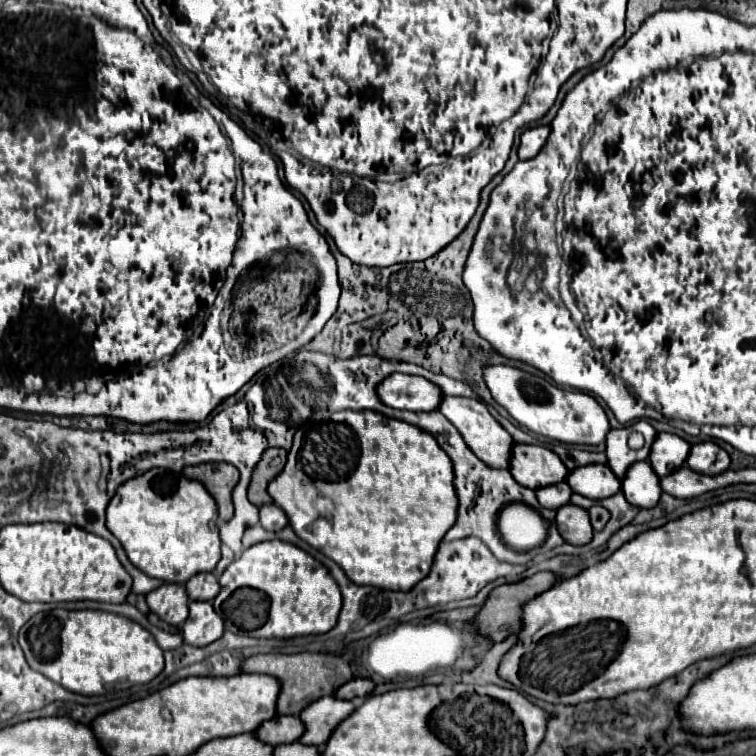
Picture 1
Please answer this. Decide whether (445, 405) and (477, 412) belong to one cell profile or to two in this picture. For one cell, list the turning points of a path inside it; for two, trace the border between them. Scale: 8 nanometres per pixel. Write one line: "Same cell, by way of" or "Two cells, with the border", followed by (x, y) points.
Same cell, by way of (477, 413)

